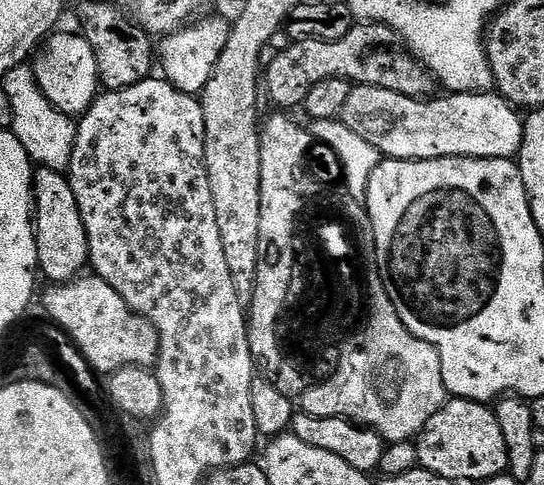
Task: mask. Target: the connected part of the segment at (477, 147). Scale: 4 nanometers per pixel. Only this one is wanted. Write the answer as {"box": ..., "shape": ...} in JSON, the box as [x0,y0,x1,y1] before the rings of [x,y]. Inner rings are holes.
{"box":[340,85,526,162],"shape":[[[355,85],[351,89],[348,96],[348,104],[344,104],[342,113],[340,115],[340,122],[345,129],[352,131],[354,135],[361,138],[364,142],[369,142],[379,155],[386,158],[403,158],[409,162],[415,162],[416,160],[432,160],[433,158],[508,158],[513,159],[522,147],[522,141],[524,140],[524,134],[526,132],[526,124],[521,114],[511,103],[507,102],[501,94],[497,92],[479,92],[476,94],[455,94],[453,92],[445,95],[447,98],[442,98],[439,102],[430,102],[434,100],[419,100],[417,98],[411,98],[409,94],[397,94],[391,90],[385,90],[379,86],[360,86]]]}

